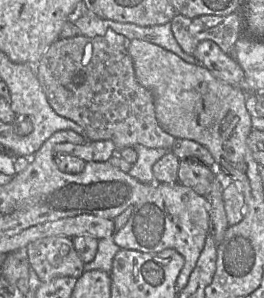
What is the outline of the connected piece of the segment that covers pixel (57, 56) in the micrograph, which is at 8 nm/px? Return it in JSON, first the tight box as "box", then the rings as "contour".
{"box":[36,30,176,152],"contour":[[[108,30],[102,36],[77,35],[59,38],[47,48],[36,65],[36,75],[54,111],[81,126],[87,141],[110,140],[118,152],[126,147],[133,148],[135,145],[171,151],[176,138],[159,126],[155,116],[153,95],[135,77],[134,65],[129,53],[130,41],[113,30]]]}

